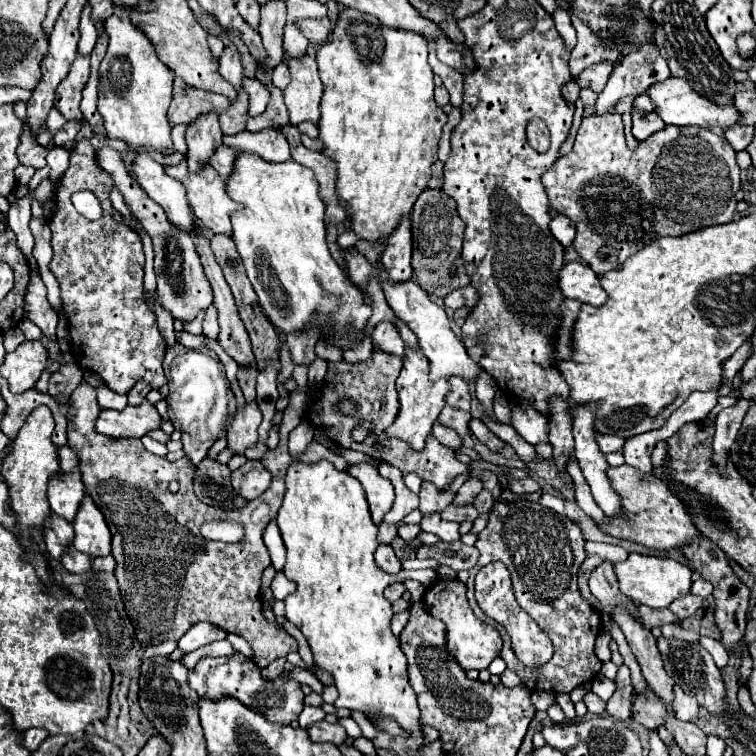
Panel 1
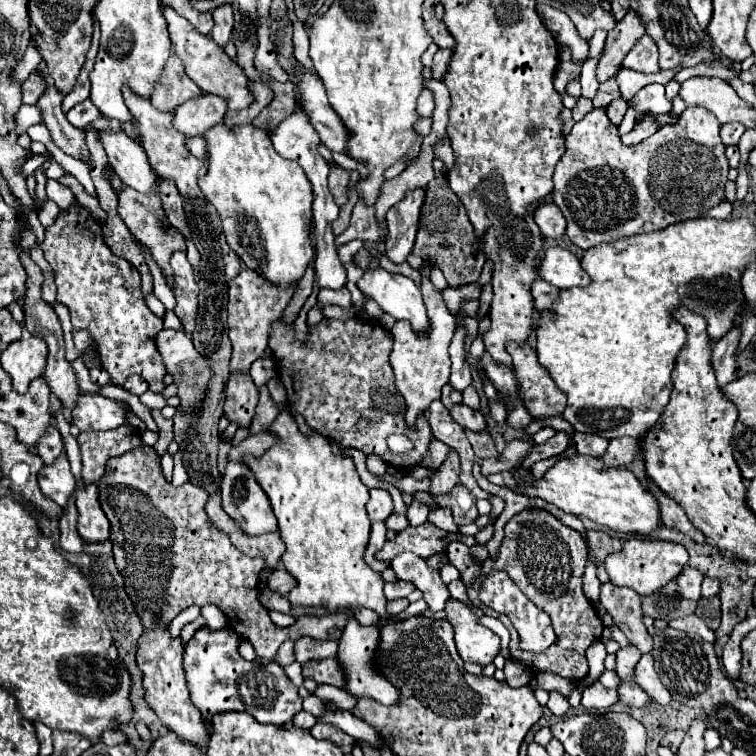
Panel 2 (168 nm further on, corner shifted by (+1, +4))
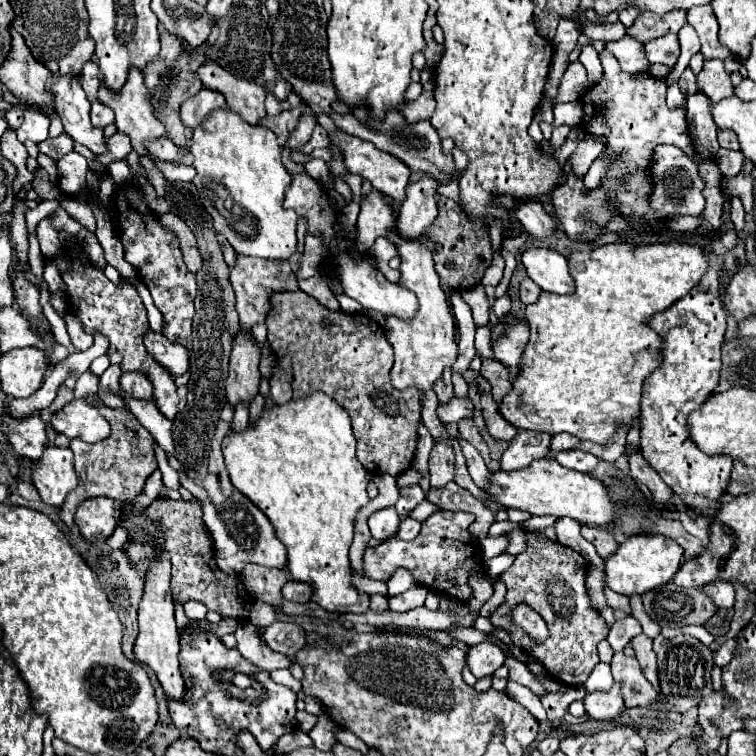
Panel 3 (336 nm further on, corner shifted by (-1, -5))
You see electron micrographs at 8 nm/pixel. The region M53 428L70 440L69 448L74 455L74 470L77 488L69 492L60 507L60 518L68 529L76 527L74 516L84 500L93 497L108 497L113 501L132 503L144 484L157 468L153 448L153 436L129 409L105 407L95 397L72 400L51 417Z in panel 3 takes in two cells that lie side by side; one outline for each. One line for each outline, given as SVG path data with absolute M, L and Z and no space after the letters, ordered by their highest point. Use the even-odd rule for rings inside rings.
M95 397L86 398L101 411L102 416L110 424L110 436L98 442L85 442L80 438L72 438L69 448L74 455L74 470L77 475L77 488L69 492L64 504L60 507L60 518L68 529L76 527L74 516L77 507L84 500L93 497L108 497L113 501L132 503L141 491L144 484L157 468L153 448L153 436L147 431L129 409L112 409L105 407Z
M87 399L72 400L51 417L53 428L69 439L98 442L110 436L110 424Z

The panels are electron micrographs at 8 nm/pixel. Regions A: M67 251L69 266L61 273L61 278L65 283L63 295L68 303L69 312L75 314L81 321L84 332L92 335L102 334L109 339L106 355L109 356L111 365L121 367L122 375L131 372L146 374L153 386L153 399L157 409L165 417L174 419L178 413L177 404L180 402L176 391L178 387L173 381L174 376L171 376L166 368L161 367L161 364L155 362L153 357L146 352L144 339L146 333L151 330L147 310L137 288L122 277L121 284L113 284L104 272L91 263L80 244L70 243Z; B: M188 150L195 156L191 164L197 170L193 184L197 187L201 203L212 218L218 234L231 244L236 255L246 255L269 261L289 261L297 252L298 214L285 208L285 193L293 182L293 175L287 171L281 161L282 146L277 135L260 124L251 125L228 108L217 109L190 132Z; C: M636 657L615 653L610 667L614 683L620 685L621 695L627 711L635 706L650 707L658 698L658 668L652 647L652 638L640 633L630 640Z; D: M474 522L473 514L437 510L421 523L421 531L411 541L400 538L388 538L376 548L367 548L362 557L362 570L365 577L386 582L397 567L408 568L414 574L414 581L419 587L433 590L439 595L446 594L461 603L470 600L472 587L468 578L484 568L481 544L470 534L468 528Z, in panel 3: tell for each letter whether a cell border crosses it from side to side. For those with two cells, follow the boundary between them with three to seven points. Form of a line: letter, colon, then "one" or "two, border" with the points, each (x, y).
A: one
B: one
C: two, border (636, 656), (637, 663), (641, 667), (644, 676), (657, 689)
D: one

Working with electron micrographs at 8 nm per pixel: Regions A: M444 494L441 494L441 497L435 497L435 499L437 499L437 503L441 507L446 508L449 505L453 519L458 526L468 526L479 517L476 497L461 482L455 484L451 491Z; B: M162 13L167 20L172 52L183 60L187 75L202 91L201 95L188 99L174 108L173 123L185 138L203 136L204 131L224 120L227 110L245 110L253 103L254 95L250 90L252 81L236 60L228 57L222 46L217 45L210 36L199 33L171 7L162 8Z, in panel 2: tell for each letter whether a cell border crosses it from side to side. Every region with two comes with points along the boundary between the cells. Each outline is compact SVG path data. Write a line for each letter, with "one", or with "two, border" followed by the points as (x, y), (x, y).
A: one
B: two, border (202, 94), (217, 94), (225, 101), (228, 109)

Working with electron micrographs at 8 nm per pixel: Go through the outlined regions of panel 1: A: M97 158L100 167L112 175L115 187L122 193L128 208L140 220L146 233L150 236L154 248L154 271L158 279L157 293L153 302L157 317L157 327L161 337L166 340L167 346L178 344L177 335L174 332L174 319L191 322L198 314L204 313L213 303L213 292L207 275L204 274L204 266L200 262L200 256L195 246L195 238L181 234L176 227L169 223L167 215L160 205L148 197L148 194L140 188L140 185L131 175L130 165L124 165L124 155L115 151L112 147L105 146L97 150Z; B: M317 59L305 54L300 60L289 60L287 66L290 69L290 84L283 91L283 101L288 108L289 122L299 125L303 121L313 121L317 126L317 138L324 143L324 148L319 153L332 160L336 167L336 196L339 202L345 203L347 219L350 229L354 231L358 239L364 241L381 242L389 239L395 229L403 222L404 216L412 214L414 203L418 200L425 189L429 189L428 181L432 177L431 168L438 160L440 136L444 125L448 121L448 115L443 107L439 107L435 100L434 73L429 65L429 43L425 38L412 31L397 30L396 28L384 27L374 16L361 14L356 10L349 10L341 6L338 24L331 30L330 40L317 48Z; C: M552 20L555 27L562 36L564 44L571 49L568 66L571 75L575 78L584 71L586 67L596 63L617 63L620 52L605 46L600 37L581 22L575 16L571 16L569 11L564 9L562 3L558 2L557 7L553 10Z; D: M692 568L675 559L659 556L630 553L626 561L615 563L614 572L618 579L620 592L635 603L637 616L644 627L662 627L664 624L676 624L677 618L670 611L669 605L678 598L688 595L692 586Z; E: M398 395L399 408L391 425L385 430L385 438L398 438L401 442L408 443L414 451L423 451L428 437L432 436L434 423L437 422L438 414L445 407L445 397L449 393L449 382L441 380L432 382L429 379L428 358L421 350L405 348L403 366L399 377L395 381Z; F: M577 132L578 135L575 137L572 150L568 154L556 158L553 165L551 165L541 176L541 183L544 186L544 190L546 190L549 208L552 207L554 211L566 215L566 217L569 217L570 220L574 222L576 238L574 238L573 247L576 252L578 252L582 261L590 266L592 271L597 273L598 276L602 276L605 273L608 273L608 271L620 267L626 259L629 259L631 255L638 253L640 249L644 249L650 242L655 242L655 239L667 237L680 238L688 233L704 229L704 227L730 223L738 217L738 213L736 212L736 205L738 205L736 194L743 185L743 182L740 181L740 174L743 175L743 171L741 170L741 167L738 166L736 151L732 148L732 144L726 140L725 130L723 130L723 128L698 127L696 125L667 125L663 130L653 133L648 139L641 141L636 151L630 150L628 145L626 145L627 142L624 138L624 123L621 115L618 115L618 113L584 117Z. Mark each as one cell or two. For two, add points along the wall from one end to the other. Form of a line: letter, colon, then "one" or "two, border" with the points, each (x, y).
A: two, border (156, 295), (158, 304), (173, 319)
B: two, border (317, 59), (316, 64), (322, 84), (322, 93), (318, 106), (319, 116), (316, 123)
C: two, border (571, 16), (570, 22), (576, 32), (576, 41), (571, 49)
D: two, border (635, 604), (645, 604), (651, 608), (668, 608)
E: one
F: one

